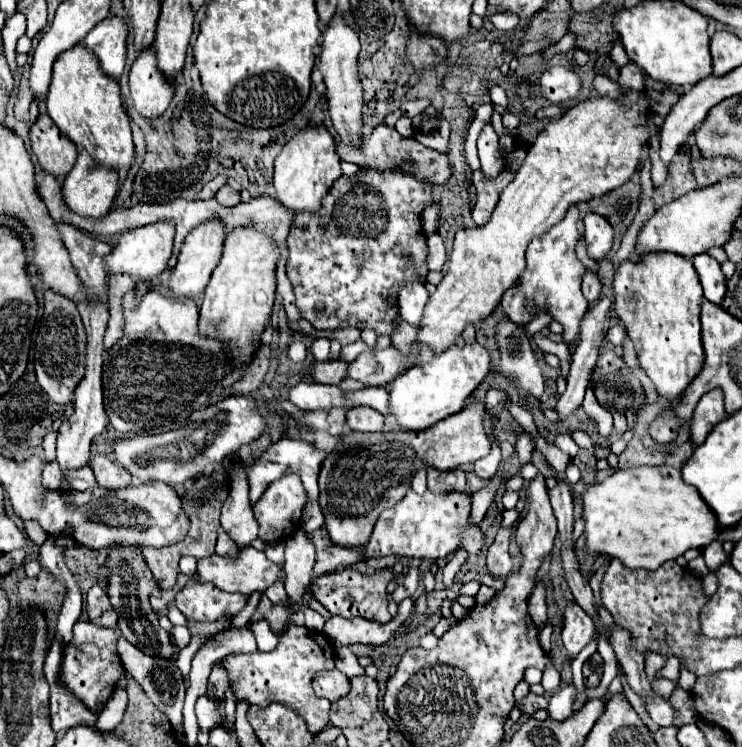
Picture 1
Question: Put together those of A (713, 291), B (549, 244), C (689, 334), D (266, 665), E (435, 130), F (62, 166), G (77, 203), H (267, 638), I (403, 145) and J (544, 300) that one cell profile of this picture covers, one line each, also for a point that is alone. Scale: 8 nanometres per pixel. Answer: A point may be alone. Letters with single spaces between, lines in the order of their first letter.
A
B J
C
D
E
F
G
H
I

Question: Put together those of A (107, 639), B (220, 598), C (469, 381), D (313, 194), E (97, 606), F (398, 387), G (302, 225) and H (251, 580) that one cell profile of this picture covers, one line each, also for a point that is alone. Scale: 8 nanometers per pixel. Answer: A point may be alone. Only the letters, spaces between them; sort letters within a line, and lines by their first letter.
A
B
C F
D
E
G
H

